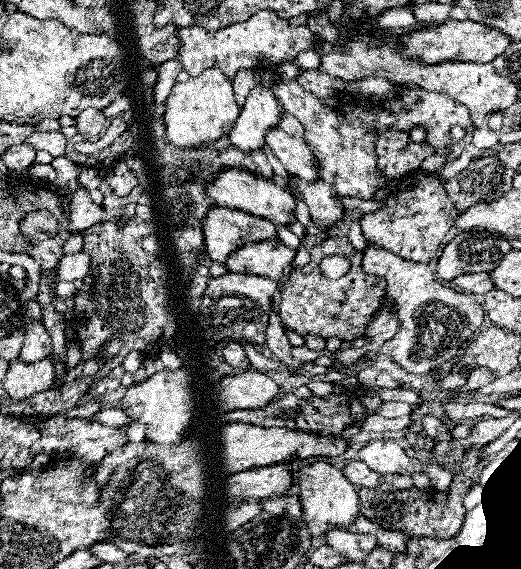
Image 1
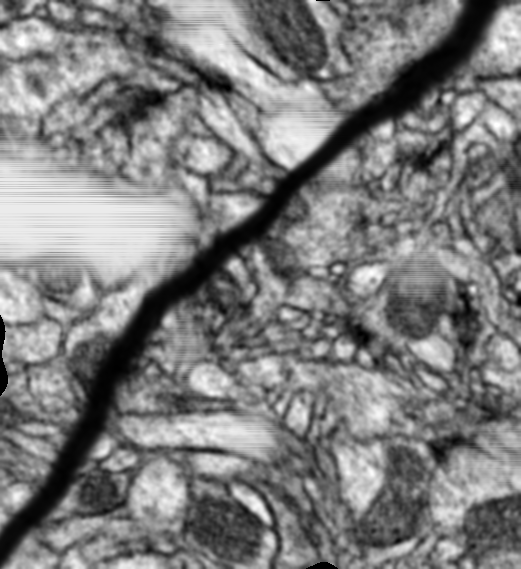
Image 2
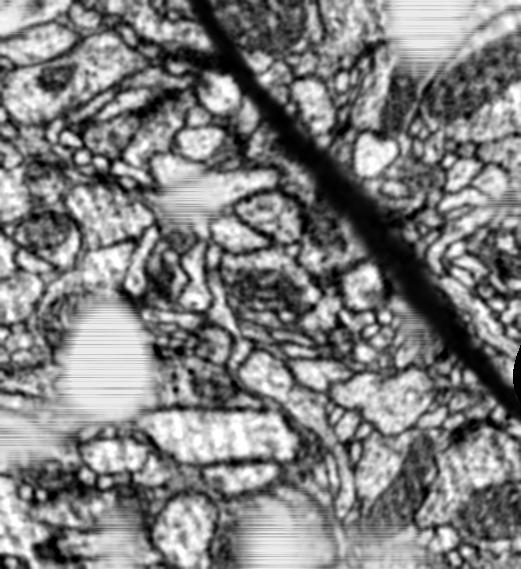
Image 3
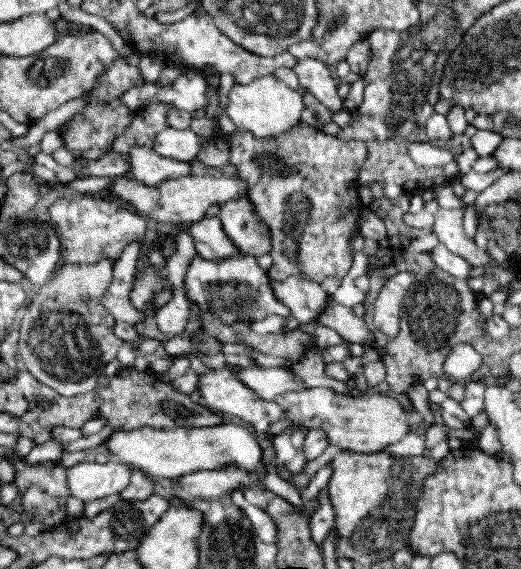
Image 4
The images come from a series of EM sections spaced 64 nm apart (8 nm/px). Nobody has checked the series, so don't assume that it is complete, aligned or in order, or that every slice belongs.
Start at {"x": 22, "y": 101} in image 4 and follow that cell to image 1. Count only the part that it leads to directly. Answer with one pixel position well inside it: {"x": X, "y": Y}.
{"x": 476, "y": 85}

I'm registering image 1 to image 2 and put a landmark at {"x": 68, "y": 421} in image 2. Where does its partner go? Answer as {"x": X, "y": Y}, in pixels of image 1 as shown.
{"x": 476, "y": 389}

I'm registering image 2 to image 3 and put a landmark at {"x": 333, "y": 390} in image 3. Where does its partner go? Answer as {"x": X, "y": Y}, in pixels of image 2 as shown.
{"x": 270, "y": 381}

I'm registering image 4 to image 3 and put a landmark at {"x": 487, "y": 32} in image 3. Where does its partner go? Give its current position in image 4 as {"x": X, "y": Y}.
{"x": 489, "y": 16}

